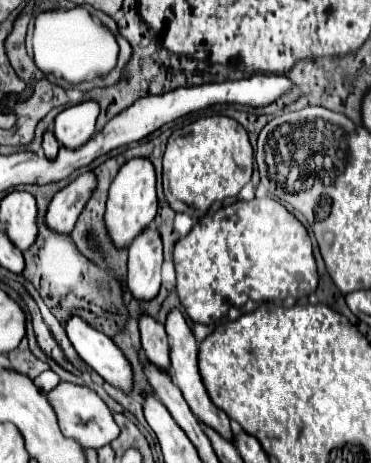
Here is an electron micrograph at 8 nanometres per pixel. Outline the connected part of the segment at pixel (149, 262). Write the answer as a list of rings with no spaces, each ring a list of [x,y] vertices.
[[[145,227],[129,245],[129,273],[127,285],[137,299],[153,299],[161,285],[163,243],[153,227]]]

